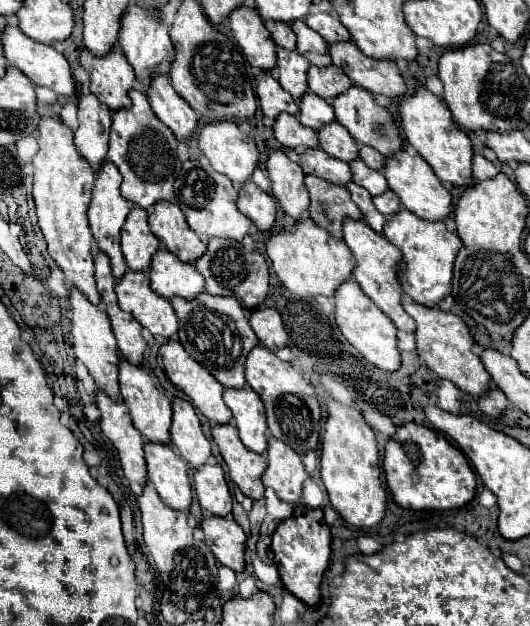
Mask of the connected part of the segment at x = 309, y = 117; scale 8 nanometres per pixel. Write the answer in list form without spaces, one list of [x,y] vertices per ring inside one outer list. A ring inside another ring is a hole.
[[[305,93],[301,97],[301,101],[299,101],[299,121],[305,127],[311,127],[311,129],[317,131],[325,123],[331,123],[333,119],[335,119],[333,107],[325,99],[321,99],[313,93]]]

